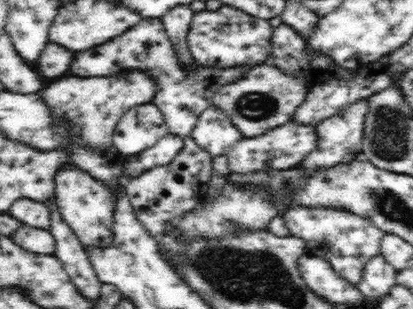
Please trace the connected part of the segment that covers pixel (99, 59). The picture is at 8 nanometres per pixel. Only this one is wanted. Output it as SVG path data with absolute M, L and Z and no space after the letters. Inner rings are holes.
M143 18L134 28L122 33L122 36L114 37L112 41L98 45L86 53L76 53L70 65L70 73L78 77L110 77L114 73L134 71L154 75L157 92L151 103L162 112L169 134L182 139L191 136L200 114L213 105L214 93L223 85L242 79L250 69L251 67L217 69L199 64L192 71L185 69L179 63L172 41L158 18Z

